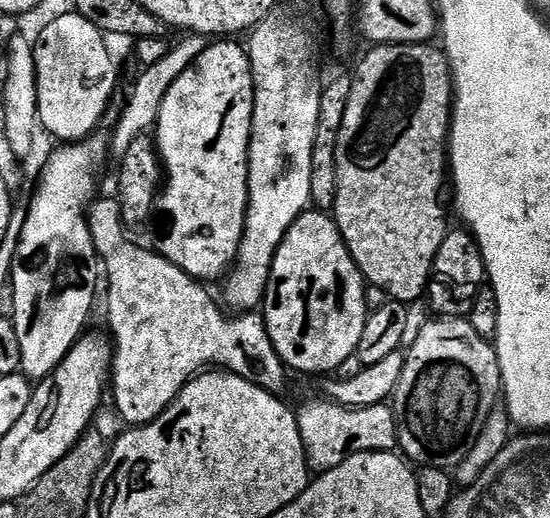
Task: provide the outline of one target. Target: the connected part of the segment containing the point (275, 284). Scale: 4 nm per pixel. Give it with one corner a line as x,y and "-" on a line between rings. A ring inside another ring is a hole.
305,210
304,213
292,223
290,230
286,234
286,238
282,238
282,242
278,246
276,257
274,258
272,269
270,270
268,288
264,292
264,302
262,305
262,315
266,326
270,330
270,342
274,346
274,350
282,358
284,365
291,369
291,371
293,368
296,372
328,372
328,374
332,374
335,373
338,366
342,366
342,362
346,362
346,358
356,355
356,347
358,346
358,342
362,342
362,330
366,326
370,311
367,291
369,292
369,289
366,287
364,275
358,270
358,266
354,262
354,258
342,238
342,234
338,230
335,219
327,212

